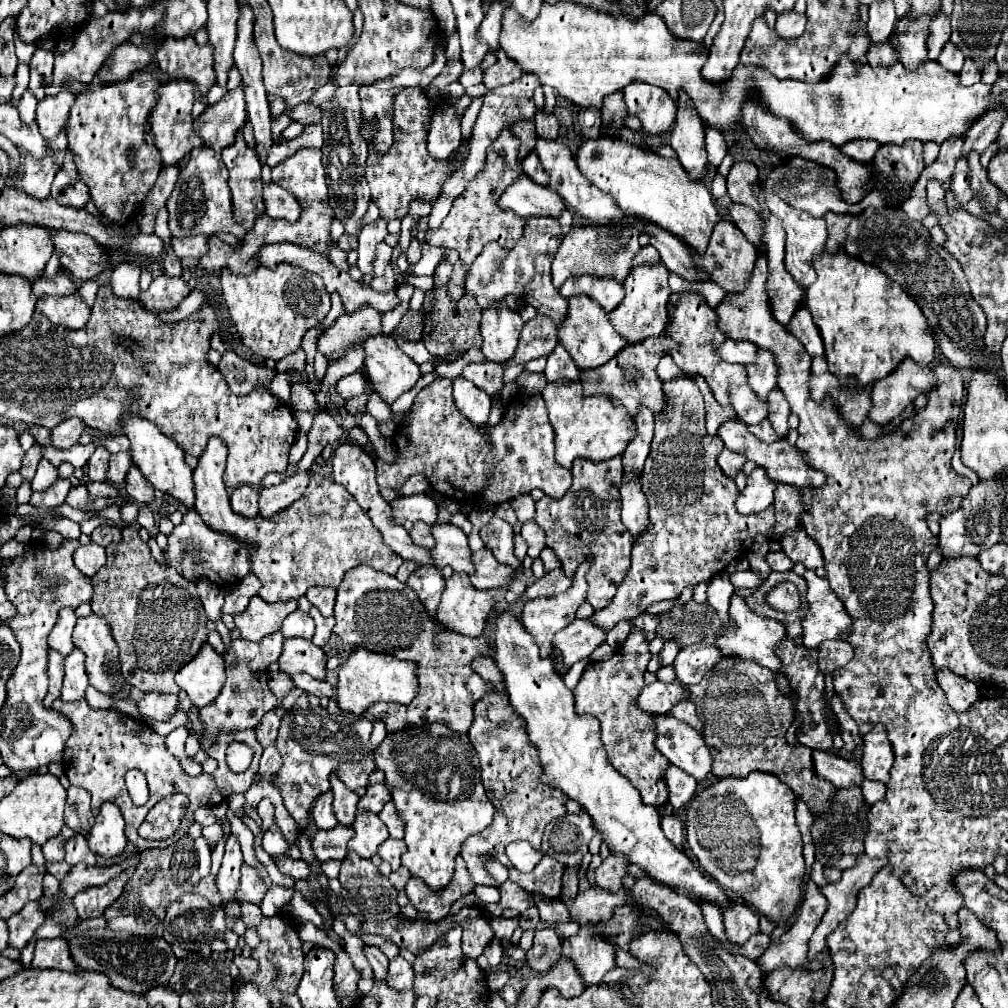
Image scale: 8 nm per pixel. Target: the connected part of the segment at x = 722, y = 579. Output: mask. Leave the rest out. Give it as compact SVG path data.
M723 571L719 575L715 575L709 583L709 591L707 591L707 603L713 607L721 619L722 626L717 631L717 635L721 634L723 629L726 629L729 615L728 609L730 605L731 595L733 595L733 585L729 581L729 575Z

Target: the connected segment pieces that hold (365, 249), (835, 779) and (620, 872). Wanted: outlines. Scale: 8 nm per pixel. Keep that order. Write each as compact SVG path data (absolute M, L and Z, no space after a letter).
M381 217L375 223L369 223L361 229L359 233L359 261L357 267L365 273L365 283L371 283L373 277L373 269L371 263L375 259L375 247L379 241L383 241L387 235L387 221L383 221Z
M813 751L813 769L819 779L833 783L835 787L849 787L851 783L863 783L865 777L861 773L861 765L849 759L841 759L831 753Z
M609 855L595 869L595 883L597 883L597 887L601 887L601 889L605 889L609 893L621 891L623 875L627 875L625 867L627 867L627 859L623 855Z

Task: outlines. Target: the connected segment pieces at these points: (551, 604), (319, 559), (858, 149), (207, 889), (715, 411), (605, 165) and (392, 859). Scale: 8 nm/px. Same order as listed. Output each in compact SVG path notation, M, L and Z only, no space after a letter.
M583 561L577 569L577 573L573 575L573 587L569 587L565 593L559 593L555 597L537 597L533 601L527 601L523 605L523 611L521 611L521 625L533 635L535 643L539 645L539 651L541 651L541 657L549 657L551 653L551 639L557 631L565 629L573 619L575 619L575 611L579 609L579 605L585 601L587 597L587 581L585 581L585 573L589 571L591 567L591 561Z
M213 437L209 441L209 445L207 445L207 451L199 457L197 469L193 471L195 495L197 495L195 509L199 511L199 515L205 519L205 523L213 531L227 533L227 535L251 545L251 573L255 573L257 579L261 581L259 597L263 601L275 603L275 601L299 599L301 595L307 593L309 587L315 587L315 585L339 587L339 583L345 577L345 573L349 569L357 567L357 565L369 565L369 567L373 567L377 571L385 571L387 575L395 575L397 573L399 563L403 563L403 559L399 561L399 555L383 543L381 533L373 527L373 523L365 515L365 511L361 511L361 507L357 505L353 495L349 495L349 491L345 491L345 487L341 487L333 479L315 473L315 475L311 475L311 483L307 485L307 489L301 495L301 499L297 499L291 507L281 511L281 515L273 515L273 519L265 519L265 517L245 519L245 517L237 515L235 511L231 511L227 487L223 483L225 459L227 459L225 443L219 437Z
M857 139L857 141L845 143L845 147L841 147L843 155L847 155L847 157L851 157L855 161L861 161L861 163L871 161L877 149L879 149L877 141L865 141L865 139L861 139L861 141Z
M215 875L203 877L203 879L197 883L197 887L193 889L193 893L205 897L205 899L207 899L209 903L213 903L213 905L221 905L221 895L219 895L217 885L215 885Z
M693 377L693 379L695 379L695 383L697 383L697 387L699 387L699 391L701 391L703 399L705 399L705 409L707 409L707 433L709 433L709 435L715 435L717 429L719 429L725 421L729 421L729 419L735 417L735 411L733 411L733 407L723 407L723 405L719 405L719 403L715 401L715 397L713 397L709 385L705 383L705 379L701 379L701 377Z
M601 135L579 147L577 167L595 187L609 193L627 215L639 215L653 221L695 251L705 251L709 245L709 233L713 233L719 213L709 189L703 183L689 179L677 159L665 159L649 149L639 149L627 141Z
M387 839L385 843L381 843L379 845L379 857L383 859L383 861L387 861L391 867L393 867L393 871L397 871L399 869L399 865L401 865L401 855L405 853L405 841L397 841L397 839Z

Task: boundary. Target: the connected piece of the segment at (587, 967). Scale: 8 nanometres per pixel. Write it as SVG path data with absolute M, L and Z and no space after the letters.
M583 925L577 935L563 941L561 957L577 963L585 987L599 985L603 975L615 967L615 949L601 935L589 935L589 925Z

